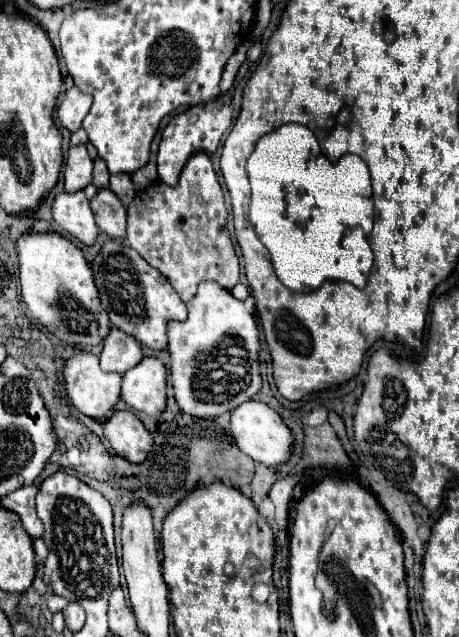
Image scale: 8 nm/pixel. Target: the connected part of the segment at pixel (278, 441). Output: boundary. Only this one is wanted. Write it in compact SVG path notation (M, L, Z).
M246 401L238 409L232 411L232 437L240 451L244 451L248 457L252 457L256 463L268 465L268 467L280 467L288 463L292 449L294 449L294 437L290 427L282 421L282 417L270 409L264 403L258 401Z

